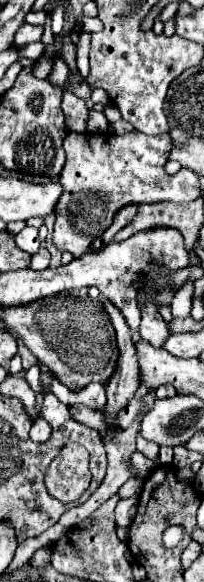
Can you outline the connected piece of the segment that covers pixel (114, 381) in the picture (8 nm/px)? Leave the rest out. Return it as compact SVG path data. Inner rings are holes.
M105 301L105 311L111 317L111 323L117 331L117 345L119 345L119 369L115 375L109 379L107 387L107 403L103 407L103 413L109 423L113 423L115 413L133 397L133 393L139 387L141 371L139 371L139 361L137 361L137 349L131 339L131 329L123 317L123 313L111 303Z

